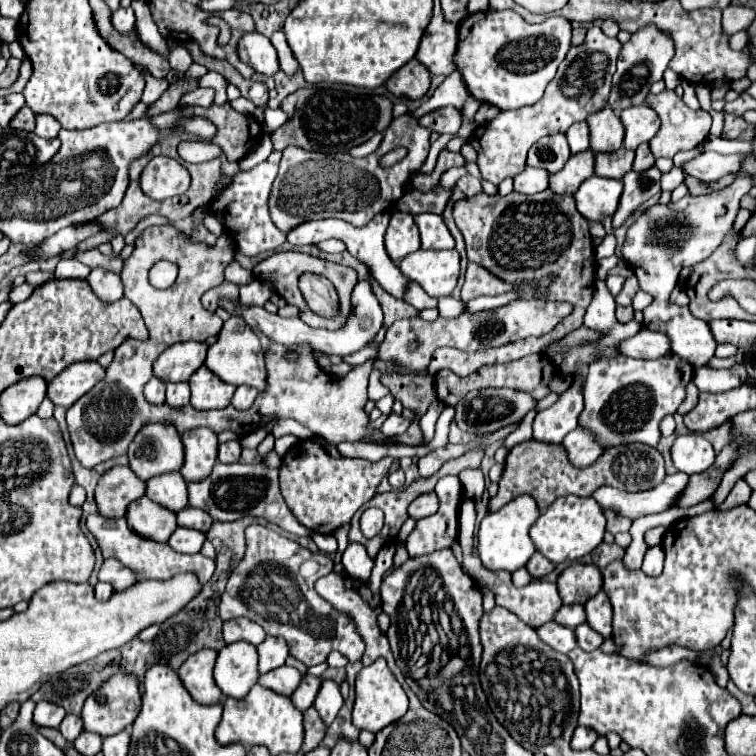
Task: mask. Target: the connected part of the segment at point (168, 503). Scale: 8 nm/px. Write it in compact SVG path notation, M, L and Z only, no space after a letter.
M164 473L156 475L146 483L146 495L174 511L180 511L188 505L188 493L186 493L186 481L180 473Z

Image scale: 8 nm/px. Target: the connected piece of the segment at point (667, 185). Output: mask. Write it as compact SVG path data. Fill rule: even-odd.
M674 167L672 171L668 171L668 173L664 173L662 175L662 191L674 191L682 181L685 179L685 174L682 173L682 169L680 167Z

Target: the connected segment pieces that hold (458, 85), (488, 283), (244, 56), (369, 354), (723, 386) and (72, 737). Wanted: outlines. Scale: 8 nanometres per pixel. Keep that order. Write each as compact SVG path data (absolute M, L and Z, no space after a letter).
M454 71L440 83L440 87L434 91L434 95L426 103L422 103L416 111L412 111L410 115L418 119L418 117L426 115L428 111L434 111L434 109L440 109L440 107L446 107L446 105L462 109L468 95L470 93L468 93L468 87L464 85L462 75L458 71Z
M468 263L466 281L462 285L462 301L468 303L470 299L476 299L482 295L500 295L500 293L506 293L510 289L512 289L510 283L488 273L488 269L484 269L482 265Z
M246 33L238 41L238 57L242 63L254 67L262 75L274 75L280 69L274 45L260 33Z
M364 347L352 357L344 357L344 361L350 363L350 365L362 365L362 363L366 363L370 359L378 359L378 347Z
M704 365L696 369L696 375L692 381L700 391L724 393L746 381L746 369L744 365L734 365L730 369L712 369L710 365Z
M66 715L62 725L60 725L60 731L64 735L64 739L68 743L74 743L78 739L78 735L82 733L82 721L78 715Z

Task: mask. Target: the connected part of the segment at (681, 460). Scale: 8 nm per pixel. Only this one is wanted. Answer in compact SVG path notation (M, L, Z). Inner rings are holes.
M682 435L672 445L672 461L686 475L704 473L712 467L716 453L712 445L698 435Z

